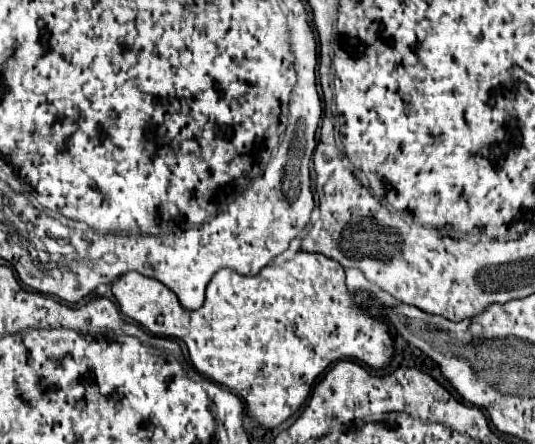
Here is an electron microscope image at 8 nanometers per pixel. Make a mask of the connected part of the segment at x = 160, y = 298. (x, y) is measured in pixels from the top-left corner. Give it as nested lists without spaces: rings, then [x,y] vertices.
[[[300,250],[282,266],[266,266],[256,276],[240,276],[234,270],[220,270],[208,284],[202,308],[192,312],[180,306],[176,294],[162,286],[160,280],[142,274],[122,274],[122,278],[112,282],[112,292],[122,314],[130,316],[152,334],[184,340],[194,368],[236,392],[246,402],[248,414],[264,428],[274,428],[290,418],[308,400],[312,386],[332,362],[354,358],[372,368],[384,368],[394,354],[386,324],[356,304],[346,288],[344,268],[320,252]]]

